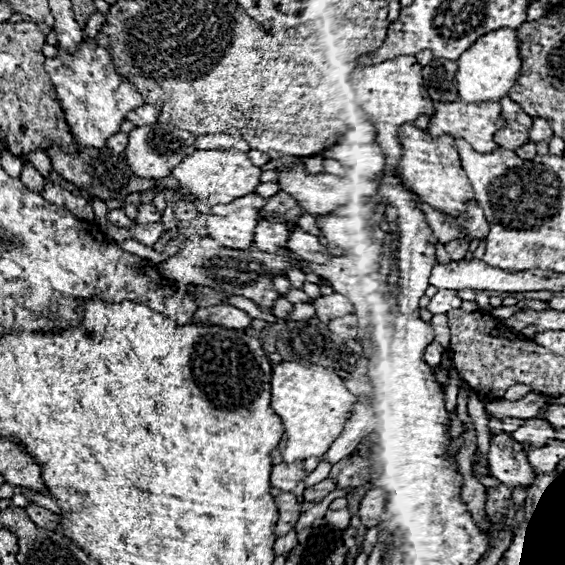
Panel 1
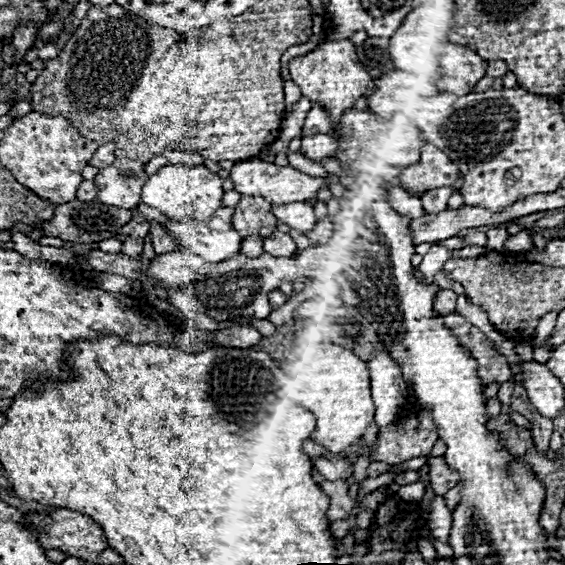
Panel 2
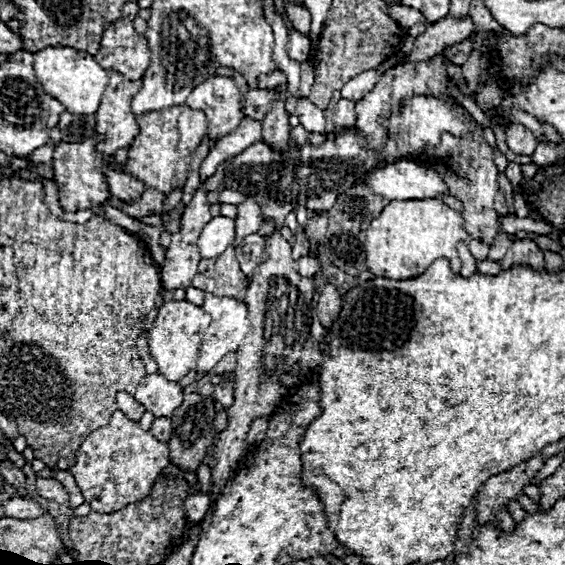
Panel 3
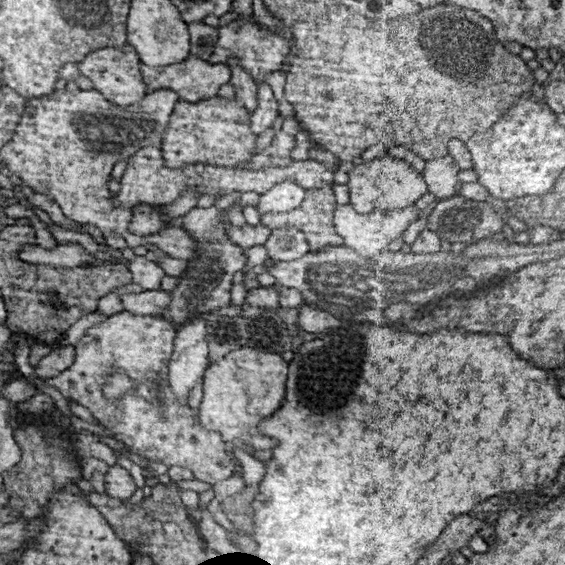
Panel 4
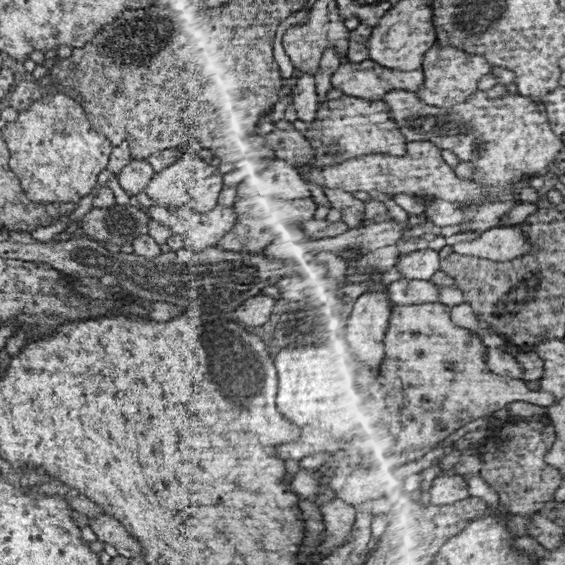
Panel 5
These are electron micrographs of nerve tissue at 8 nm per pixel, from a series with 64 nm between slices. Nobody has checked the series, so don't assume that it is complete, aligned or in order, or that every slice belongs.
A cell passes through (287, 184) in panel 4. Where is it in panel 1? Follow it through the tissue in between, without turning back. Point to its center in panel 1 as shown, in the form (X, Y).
(337, 229)

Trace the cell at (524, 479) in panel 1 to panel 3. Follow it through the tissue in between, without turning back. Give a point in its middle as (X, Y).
(432, 42)

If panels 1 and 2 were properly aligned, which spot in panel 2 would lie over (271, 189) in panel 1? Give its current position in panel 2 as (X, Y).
(239, 195)

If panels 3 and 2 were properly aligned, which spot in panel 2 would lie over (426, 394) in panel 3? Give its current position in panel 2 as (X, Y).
(174, 444)

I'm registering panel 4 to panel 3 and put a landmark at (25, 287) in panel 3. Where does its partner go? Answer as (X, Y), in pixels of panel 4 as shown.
(368, 27)

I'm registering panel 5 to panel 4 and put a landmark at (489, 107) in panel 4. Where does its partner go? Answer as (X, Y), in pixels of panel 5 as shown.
(90, 110)

